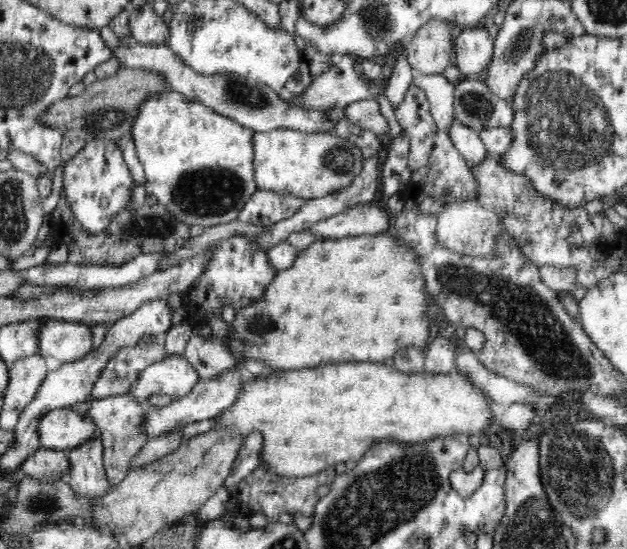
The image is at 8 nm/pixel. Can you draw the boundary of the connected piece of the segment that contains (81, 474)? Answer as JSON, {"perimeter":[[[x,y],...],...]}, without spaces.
{"perimeter":[[[97,431],[87,442],[66,451],[71,463],[67,481],[73,490],[91,495],[105,490],[109,481],[104,469],[103,451],[102,438]]]}

